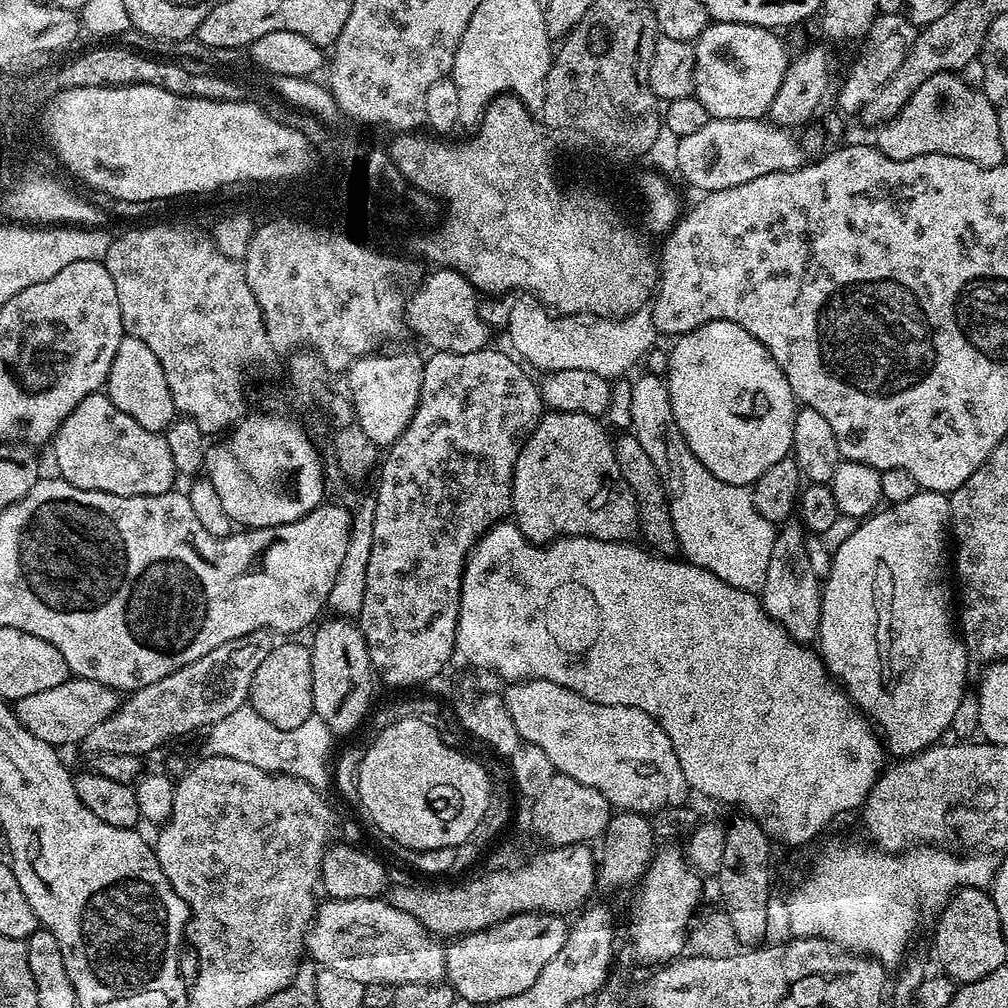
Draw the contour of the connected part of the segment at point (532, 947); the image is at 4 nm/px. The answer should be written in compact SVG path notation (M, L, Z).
M523 912L520 916L511 916L501 924L495 924L492 928L481 932L469 932L467 936L453 939L447 945L444 954L447 983L461 1001L469 1000L470 1003L480 1006L530 990L530 986L538 982L542 970L546 970L546 964L566 946L570 924L564 920L567 919L555 912Z

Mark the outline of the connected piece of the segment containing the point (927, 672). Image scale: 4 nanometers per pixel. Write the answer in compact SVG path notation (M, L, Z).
M921 490L914 498L901 504L894 504L877 511L863 522L857 523L854 534L846 538L842 546L832 552L832 570L828 579L823 581L820 598L820 635L818 651L825 668L842 685L853 704L868 717L874 725L885 749L896 758L915 756L925 748L932 747L941 739L940 736L952 724L952 719L960 712L960 703L964 700L964 687L968 684L968 664L970 657L964 638L958 631L958 620L954 615L954 588L948 585L948 576L944 573L944 539L949 539L952 506L949 497L942 492Z

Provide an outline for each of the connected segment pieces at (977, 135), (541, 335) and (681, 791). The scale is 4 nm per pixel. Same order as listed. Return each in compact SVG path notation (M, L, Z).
M939 72L926 78L926 82L922 82L922 86L914 90L910 102L902 106L900 113L894 119L879 125L875 132L875 147L879 148L882 154L895 160L905 160L926 154L946 154L954 158L966 158L970 162L978 162L983 168L999 168L1005 163L1006 149L1002 146L1002 138L998 130L996 107L990 103L981 89L971 88L964 81L963 75L955 72Z
M527 294L516 296L510 310L506 335L516 347L515 355L529 365L532 363L534 367L540 368L541 373L594 370L594 374L609 378L620 378L628 374L635 364L639 365L643 361L658 339L651 311L641 310L619 318L609 318L603 314L561 316L542 310L540 301Z
M522 680L509 683L505 688L508 689L503 690L502 697L506 710L509 711L510 718L513 719L514 726L517 727L521 741L525 744L534 744L542 750L546 750L546 758L550 758L550 762L559 775L574 778L574 782L582 782L582 786L594 786L594 790L598 790L598 794L605 796L613 809L651 814L653 812L661 812L663 808L679 808L689 803L690 789L686 782L686 774L682 774L682 762L678 762L678 754L674 754L674 742L670 742L666 730L662 730L660 721L650 718L650 714L630 706L606 706L605 704L599 704L590 698L582 698L582 694L578 694L566 686L555 684L549 680Z

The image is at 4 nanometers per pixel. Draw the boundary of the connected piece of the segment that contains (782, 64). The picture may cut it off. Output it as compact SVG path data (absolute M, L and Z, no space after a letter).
M712 22L694 42L696 50L696 90L694 95L706 106L714 120L758 120L768 116L768 108L774 102L782 86L782 78L790 63L790 55L784 49L777 33L771 28L759 28L753 24Z

